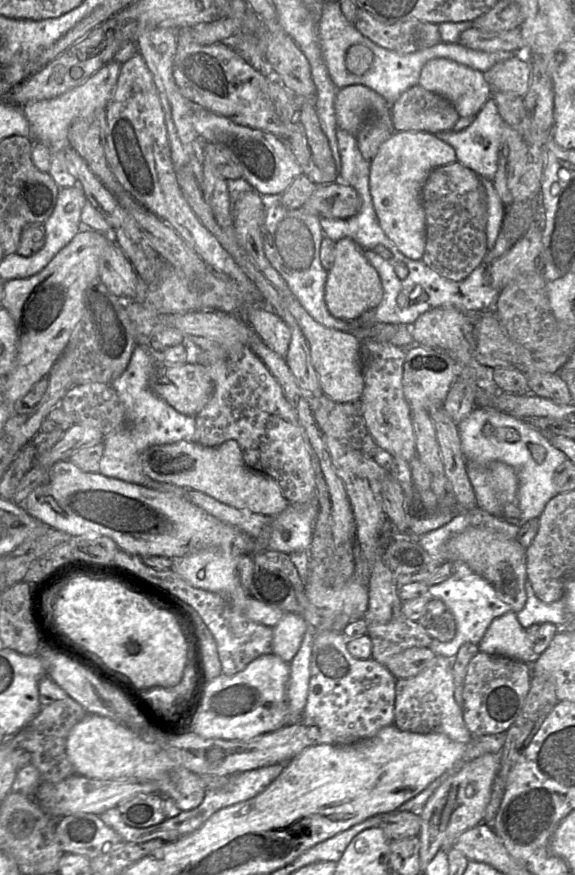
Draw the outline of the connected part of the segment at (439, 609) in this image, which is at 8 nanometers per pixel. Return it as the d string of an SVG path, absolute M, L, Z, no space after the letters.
M429 599L417 622L431 639L449 642L455 637L455 618L450 609L439 599Z

